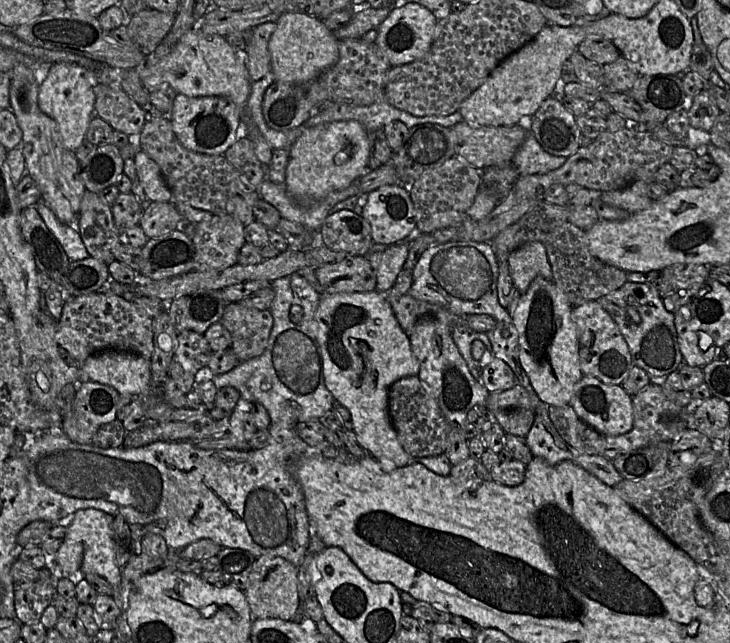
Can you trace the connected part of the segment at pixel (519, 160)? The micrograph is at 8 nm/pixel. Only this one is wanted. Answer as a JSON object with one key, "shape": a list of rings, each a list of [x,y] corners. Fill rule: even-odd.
{"shape":[[[527,131],[524,142],[516,151],[512,165],[519,177],[541,175],[562,167],[567,158],[547,153],[537,142],[531,131]]]}

